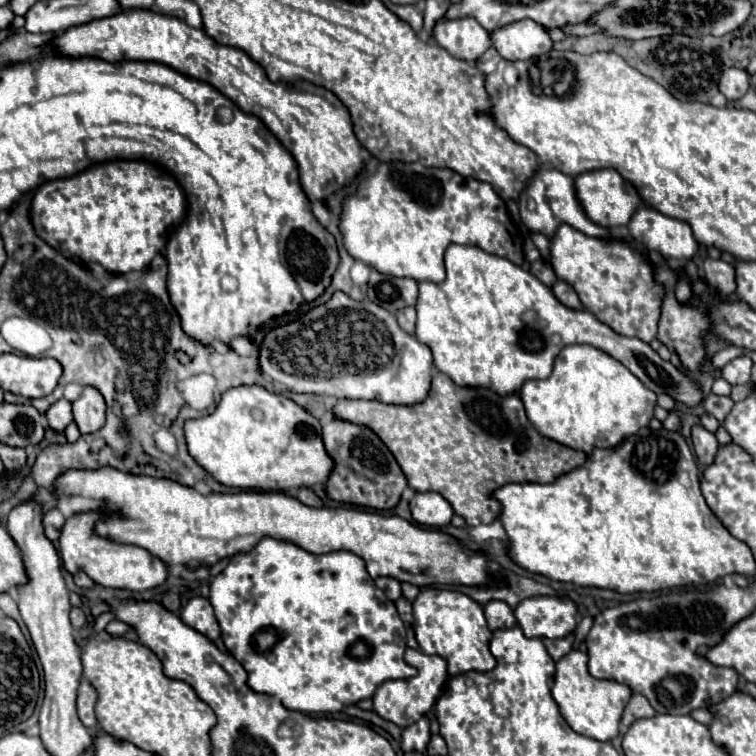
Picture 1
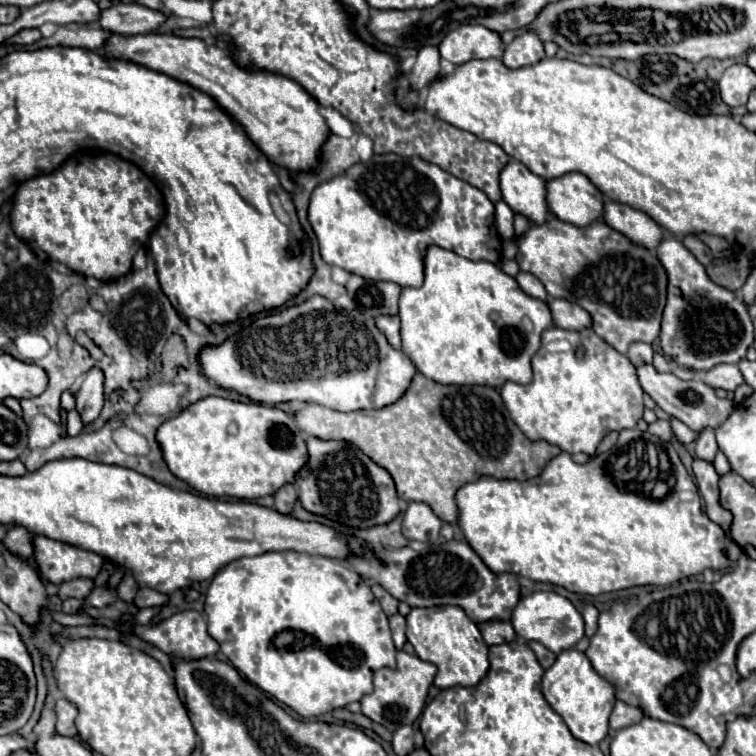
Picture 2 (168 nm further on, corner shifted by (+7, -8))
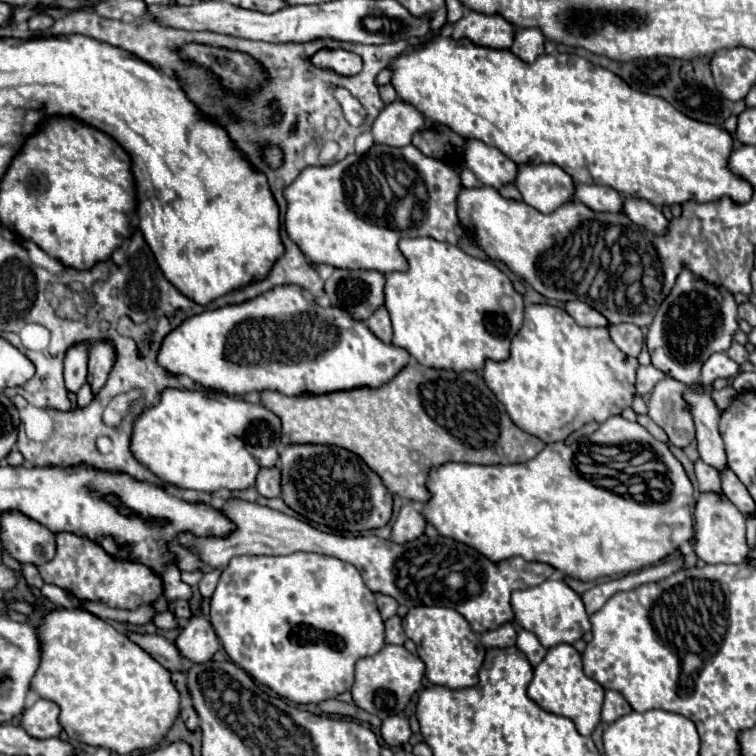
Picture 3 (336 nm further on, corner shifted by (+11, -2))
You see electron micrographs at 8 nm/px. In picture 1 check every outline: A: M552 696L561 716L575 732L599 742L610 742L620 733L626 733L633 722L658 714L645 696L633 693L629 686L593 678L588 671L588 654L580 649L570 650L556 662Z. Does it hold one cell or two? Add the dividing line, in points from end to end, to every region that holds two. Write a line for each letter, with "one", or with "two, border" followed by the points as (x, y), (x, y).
A: two, border (633, 693), (622, 711), (619, 721), (620, 732)

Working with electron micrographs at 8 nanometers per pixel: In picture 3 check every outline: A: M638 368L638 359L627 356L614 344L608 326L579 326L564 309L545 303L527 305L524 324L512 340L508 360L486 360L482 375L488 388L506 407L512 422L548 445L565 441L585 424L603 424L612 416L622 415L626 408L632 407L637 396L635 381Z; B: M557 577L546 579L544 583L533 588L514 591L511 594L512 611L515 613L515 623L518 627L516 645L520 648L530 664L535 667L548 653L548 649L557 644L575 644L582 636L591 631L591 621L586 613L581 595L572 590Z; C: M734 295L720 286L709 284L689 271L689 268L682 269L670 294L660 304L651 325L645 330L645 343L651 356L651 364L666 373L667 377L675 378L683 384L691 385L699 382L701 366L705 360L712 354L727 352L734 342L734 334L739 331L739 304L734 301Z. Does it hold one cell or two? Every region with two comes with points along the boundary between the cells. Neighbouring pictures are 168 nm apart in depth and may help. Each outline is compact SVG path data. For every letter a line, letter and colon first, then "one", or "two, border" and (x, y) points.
A: one
B: two, border (518, 629), (530, 631), (547, 649)
C: one

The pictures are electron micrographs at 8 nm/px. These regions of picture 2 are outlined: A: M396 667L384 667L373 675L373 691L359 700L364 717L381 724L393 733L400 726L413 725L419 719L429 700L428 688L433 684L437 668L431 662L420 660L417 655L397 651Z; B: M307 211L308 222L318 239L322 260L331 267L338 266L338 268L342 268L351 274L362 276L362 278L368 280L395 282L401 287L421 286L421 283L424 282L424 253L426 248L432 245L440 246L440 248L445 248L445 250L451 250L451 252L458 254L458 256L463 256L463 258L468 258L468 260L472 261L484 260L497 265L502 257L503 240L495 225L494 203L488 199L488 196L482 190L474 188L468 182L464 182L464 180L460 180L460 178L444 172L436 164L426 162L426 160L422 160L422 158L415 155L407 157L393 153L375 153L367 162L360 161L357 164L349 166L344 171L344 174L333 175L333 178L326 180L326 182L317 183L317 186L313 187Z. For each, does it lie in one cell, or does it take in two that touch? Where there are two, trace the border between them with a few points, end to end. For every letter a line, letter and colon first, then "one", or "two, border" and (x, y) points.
A: one
B: one

